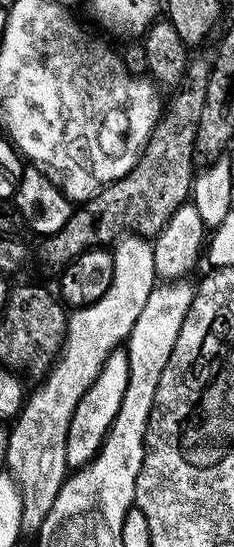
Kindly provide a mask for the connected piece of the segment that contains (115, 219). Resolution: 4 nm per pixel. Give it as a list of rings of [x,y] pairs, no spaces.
[[[193,56],[188,63],[188,72],[182,84],[175,90],[172,102],[167,102],[166,108],[160,114],[160,122],[154,127],[150,139],[144,148],[144,154],[138,159],[135,167],[125,177],[118,179],[113,185],[105,187],[98,196],[91,201],[83,202],[73,212],[69,221],[61,230],[52,236],[45,236],[40,241],[40,257],[55,271],[63,270],[71,265],[74,258],[88,249],[108,247],[117,237],[125,231],[136,233],[140,237],[155,239],[167,221],[178,211],[180,205],[189,200],[192,192],[194,168],[192,169],[192,157],[197,156],[196,151],[196,124],[202,119],[202,107],[208,90],[208,76],[212,73],[209,58]]]

